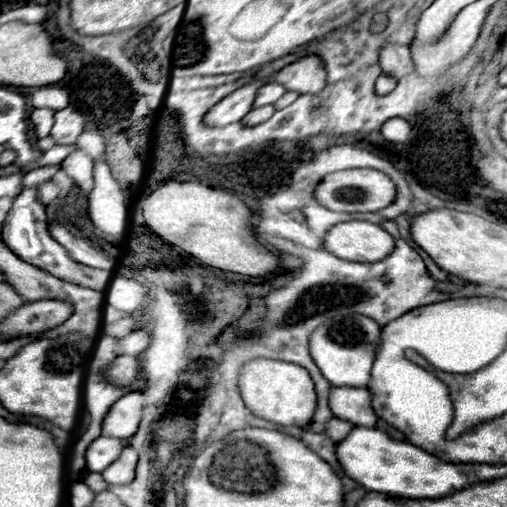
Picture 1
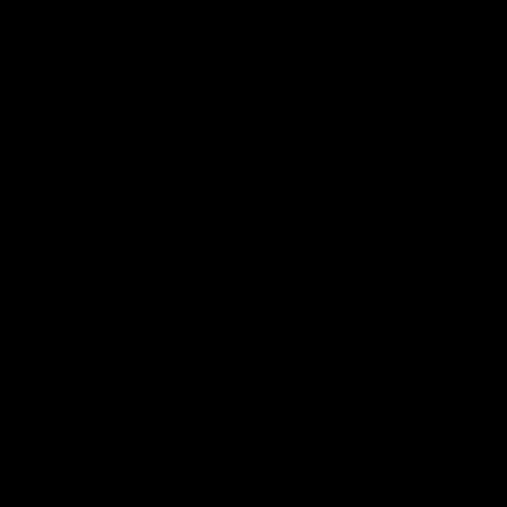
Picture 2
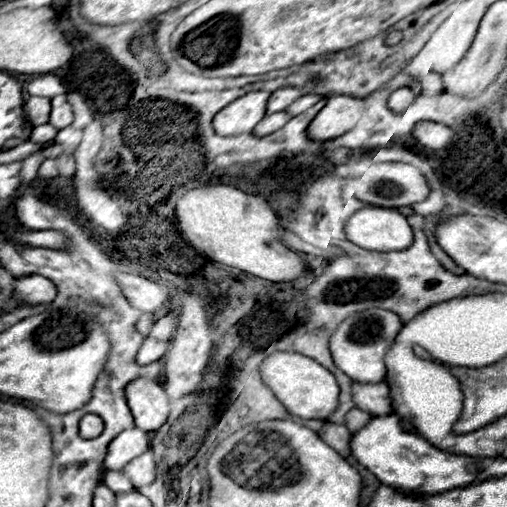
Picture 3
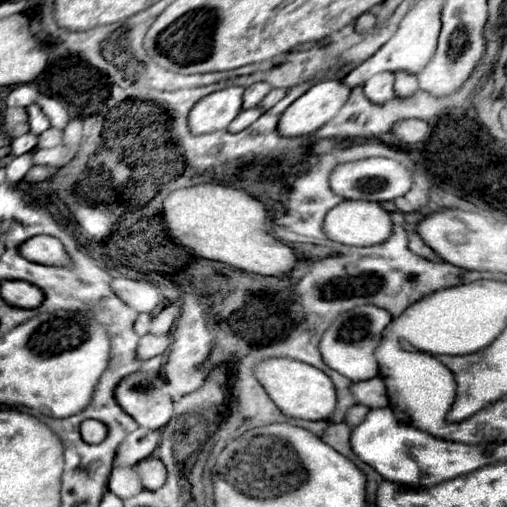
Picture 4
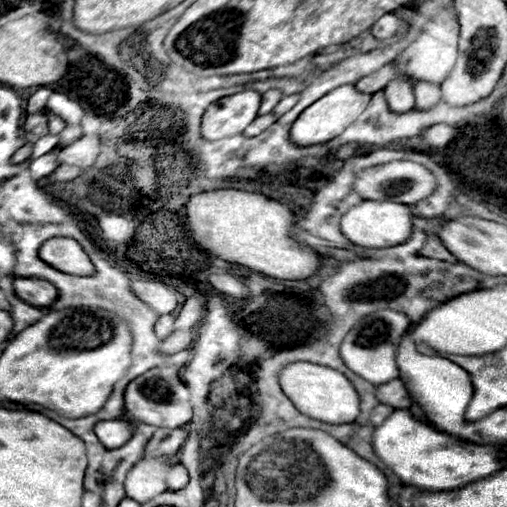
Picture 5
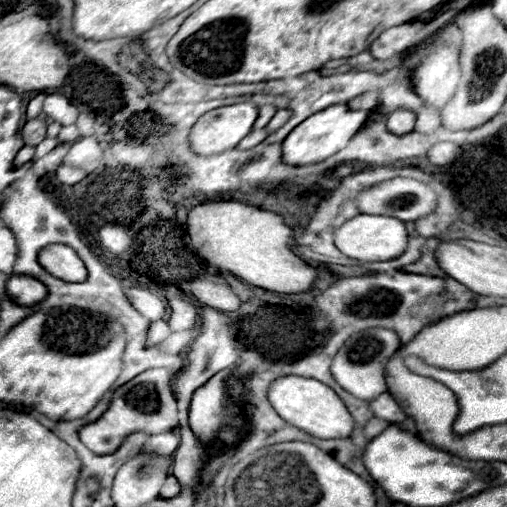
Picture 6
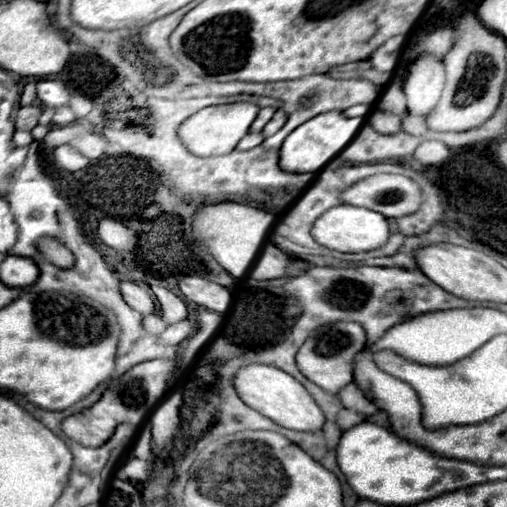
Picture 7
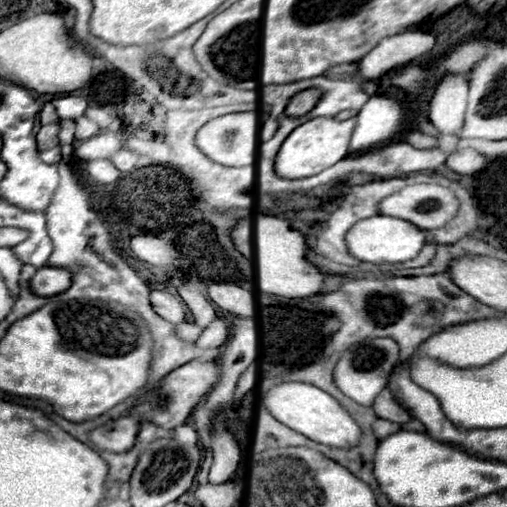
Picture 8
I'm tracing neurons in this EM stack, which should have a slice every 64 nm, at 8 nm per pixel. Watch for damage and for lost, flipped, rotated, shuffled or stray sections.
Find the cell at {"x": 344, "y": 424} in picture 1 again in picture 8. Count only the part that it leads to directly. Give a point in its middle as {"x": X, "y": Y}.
{"x": 382, "y": 428}

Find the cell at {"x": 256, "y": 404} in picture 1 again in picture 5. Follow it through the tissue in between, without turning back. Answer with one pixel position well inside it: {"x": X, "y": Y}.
{"x": 320, "y": 393}

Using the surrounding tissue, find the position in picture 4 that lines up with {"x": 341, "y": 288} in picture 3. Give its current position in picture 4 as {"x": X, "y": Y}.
{"x": 324, "y": 286}

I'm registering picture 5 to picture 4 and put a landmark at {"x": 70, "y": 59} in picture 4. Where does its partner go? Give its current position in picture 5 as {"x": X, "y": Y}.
{"x": 88, "y": 59}

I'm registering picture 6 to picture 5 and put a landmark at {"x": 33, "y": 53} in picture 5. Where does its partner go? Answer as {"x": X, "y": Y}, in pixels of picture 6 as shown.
{"x": 32, "y": 56}

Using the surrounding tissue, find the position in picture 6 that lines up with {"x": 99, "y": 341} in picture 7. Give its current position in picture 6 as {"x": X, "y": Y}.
{"x": 108, "y": 349}

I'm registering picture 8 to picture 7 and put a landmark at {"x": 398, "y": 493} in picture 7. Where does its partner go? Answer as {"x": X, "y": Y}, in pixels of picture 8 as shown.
{"x": 429, "y": 500}

